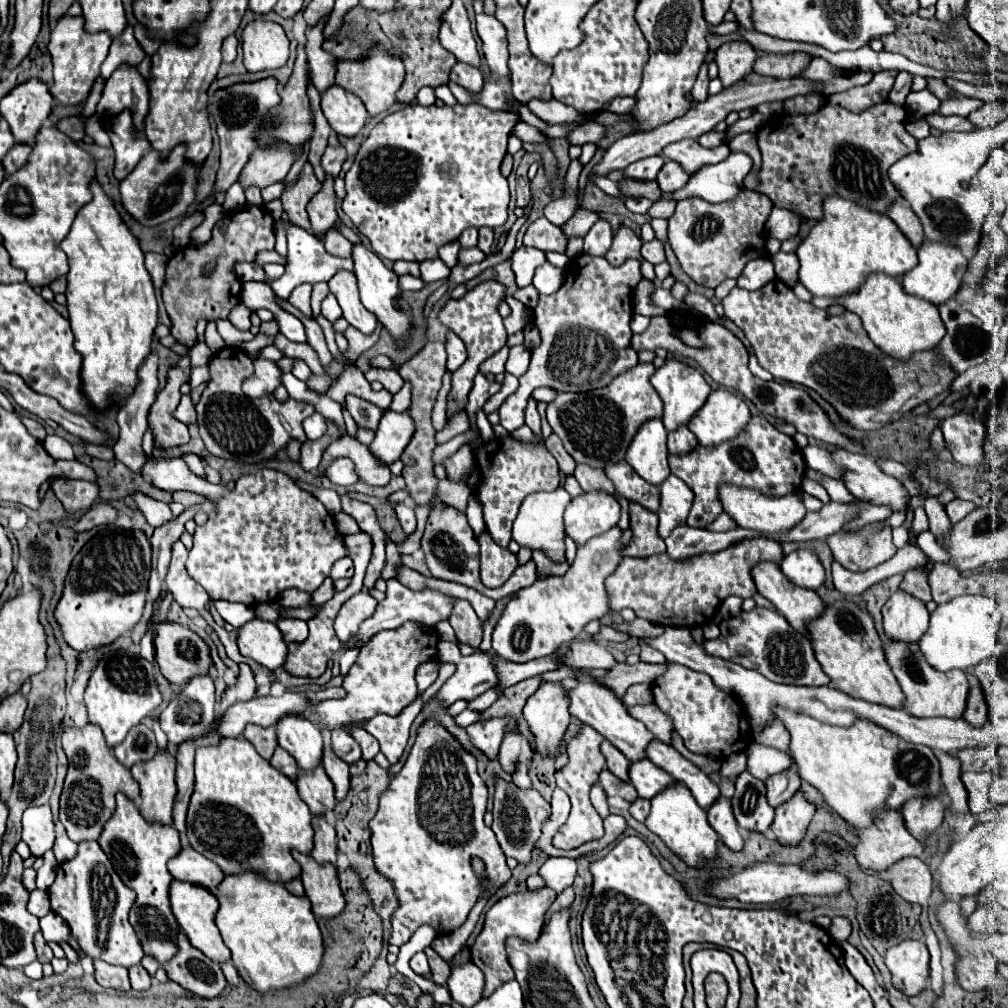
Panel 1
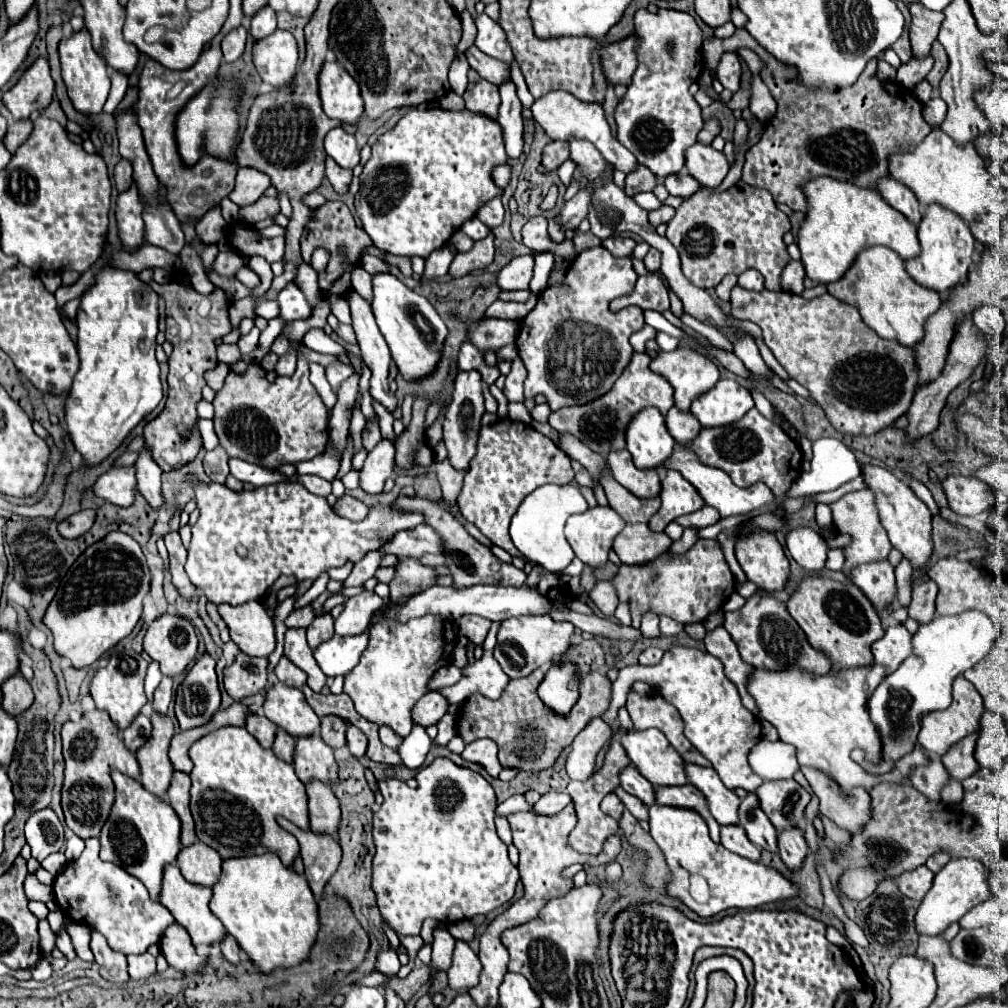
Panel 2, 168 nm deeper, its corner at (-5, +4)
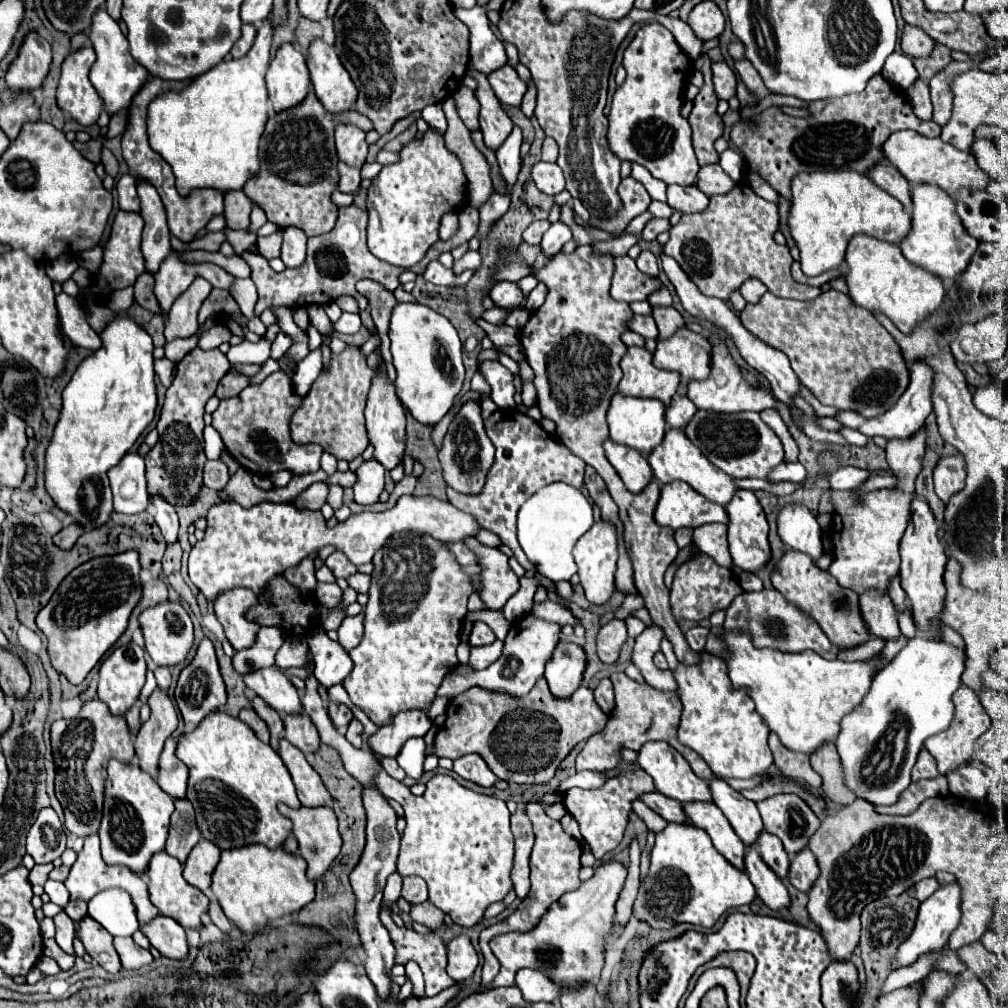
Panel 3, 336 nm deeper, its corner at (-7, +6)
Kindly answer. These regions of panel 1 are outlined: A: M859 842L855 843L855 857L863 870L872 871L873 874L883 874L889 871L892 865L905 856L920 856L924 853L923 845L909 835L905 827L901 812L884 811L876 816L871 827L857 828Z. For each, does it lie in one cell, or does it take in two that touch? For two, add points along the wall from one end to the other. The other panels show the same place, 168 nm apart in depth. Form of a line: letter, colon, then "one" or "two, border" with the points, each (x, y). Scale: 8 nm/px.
A: one

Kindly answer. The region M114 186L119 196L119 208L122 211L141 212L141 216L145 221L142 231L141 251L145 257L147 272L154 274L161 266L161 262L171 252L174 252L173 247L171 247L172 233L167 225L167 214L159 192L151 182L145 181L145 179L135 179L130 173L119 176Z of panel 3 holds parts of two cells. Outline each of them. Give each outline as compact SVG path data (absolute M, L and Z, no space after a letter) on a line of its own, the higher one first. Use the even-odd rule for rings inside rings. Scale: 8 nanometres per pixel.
M130 173L119 176L114 185L119 196L119 208L122 211L140 212L140 199L137 194L136 179Z
M136 179L137 194L140 199L140 212L145 221L142 231L141 251L145 257L147 272L156 273L167 256L173 251L171 247L171 230L167 225L167 214L165 206L159 195L157 188L145 179Z

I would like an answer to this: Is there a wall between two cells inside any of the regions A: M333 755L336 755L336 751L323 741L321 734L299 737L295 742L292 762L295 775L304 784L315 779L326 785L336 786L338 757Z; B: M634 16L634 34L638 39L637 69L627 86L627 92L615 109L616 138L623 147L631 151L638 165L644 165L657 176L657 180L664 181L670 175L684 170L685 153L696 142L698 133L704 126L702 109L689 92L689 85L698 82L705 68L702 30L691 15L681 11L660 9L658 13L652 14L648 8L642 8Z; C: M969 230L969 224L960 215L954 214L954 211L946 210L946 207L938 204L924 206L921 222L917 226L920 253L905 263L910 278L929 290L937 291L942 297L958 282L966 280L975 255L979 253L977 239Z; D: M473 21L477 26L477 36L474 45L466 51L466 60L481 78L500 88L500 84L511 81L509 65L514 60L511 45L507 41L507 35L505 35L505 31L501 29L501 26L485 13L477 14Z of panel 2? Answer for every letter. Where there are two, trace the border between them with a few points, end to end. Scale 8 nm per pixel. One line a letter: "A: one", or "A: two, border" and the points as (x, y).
A: one
B: one
C: one
D: two, border (474, 43), (486, 54), (499, 58), (509, 64)

